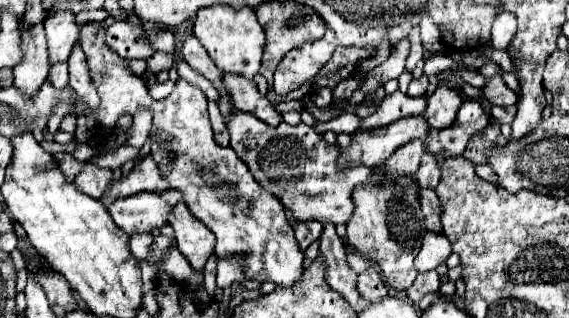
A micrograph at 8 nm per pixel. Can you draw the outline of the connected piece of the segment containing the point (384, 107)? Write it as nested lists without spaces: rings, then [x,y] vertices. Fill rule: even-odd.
[[[396,91],[394,95],[384,97],[378,103],[378,111],[366,119],[362,119],[362,131],[364,129],[376,129],[376,127],[384,127],[392,121],[404,119],[404,117],[416,117],[416,115],[424,115],[426,111],[426,95],[424,97],[408,97],[400,91]]]

